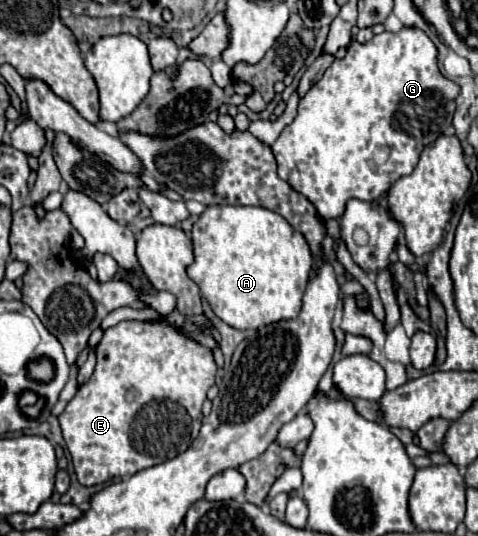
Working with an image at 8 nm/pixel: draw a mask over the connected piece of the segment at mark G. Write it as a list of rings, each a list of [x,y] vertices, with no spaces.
[[[404,28],[400,34],[382,32],[366,44],[354,40],[346,56],[334,60],[324,76],[300,100],[298,116],[272,144],[278,176],[296,192],[304,194],[322,218],[340,218],[346,200],[358,198],[374,202],[388,192],[396,178],[416,168],[422,150],[450,128],[458,92],[460,88],[440,74],[436,46],[422,30]]]

